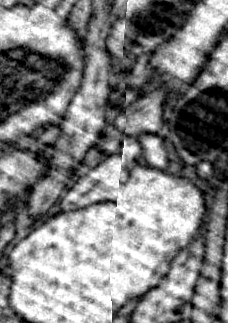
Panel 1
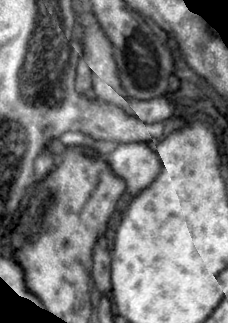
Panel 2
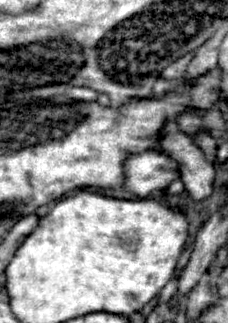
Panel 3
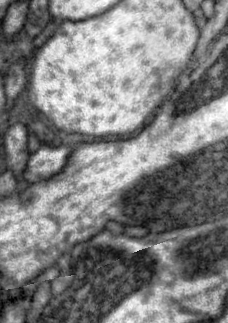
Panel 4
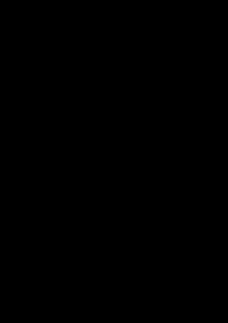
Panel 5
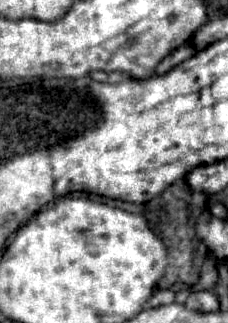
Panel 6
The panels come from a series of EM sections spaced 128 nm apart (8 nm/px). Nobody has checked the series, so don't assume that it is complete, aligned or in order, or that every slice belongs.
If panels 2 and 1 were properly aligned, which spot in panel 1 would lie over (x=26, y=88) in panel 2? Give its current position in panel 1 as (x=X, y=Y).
(x=115, y=50)

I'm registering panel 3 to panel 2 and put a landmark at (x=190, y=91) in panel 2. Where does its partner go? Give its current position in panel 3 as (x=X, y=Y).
(x=216, y=180)

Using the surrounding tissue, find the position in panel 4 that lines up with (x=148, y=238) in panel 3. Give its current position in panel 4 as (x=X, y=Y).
(x=63, y=101)

